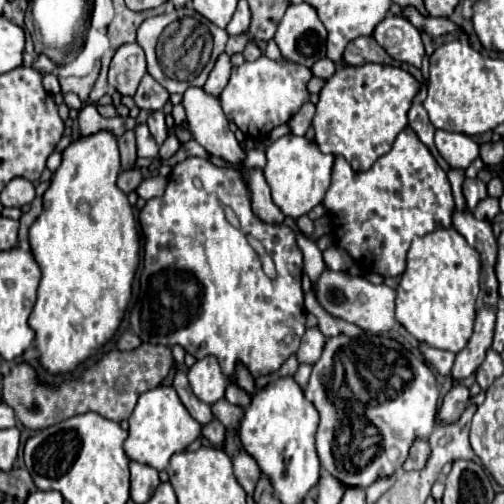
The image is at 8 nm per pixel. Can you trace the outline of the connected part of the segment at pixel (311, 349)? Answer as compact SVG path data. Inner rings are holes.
M312 327L312 329L306 329L304 337L302 337L302 343L300 343L300 349L296 353L298 361L300 363L310 363L314 365L320 355L322 355L322 349L324 349L324 343L326 343L326 337L322 335L322 331L318 327Z

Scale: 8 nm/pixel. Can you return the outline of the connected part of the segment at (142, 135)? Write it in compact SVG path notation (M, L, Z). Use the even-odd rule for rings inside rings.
M142 123L142 125L136 125L134 129L136 133L136 147L138 147L138 157L148 157L148 159L154 159L158 155L158 149L160 145L154 141L154 137L150 135L148 131L148 125Z

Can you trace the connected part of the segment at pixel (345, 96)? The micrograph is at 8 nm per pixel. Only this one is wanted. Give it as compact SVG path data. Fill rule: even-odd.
M340 65L336 73L326 81L324 89L320 91L320 101L316 105L316 117L314 117L314 131L316 131L316 143L322 153L342 155L352 165L354 171L368 171L374 161L382 155L386 155L392 149L392 143L396 135L408 125L408 109L412 105L412 99L420 91L420 83L404 69L392 67L392 65L362 65L358 69Z

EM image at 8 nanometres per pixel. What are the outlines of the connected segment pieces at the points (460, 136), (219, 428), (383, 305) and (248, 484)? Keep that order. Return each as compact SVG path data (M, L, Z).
M436 131L436 149L452 169L466 169L478 157L478 145L464 133Z
M212 419L210 423L206 423L202 427L202 435L212 443L212 445L218 445L222 447L224 439L226 439L226 427L218 421L218 419Z
M324 269L322 275L314 281L314 293L318 303L336 319L344 319L348 323L358 325L362 331L370 333L386 333L396 325L394 319L394 299L396 291L388 285L374 285L364 277L352 277L346 271Z
M240 451L240 455L234 457L234 475L236 475L238 483L244 487L244 491L248 495L252 495L254 487L258 483L258 477L260 477L260 469L258 469L258 463L254 461L254 457L248 455L246 451Z

